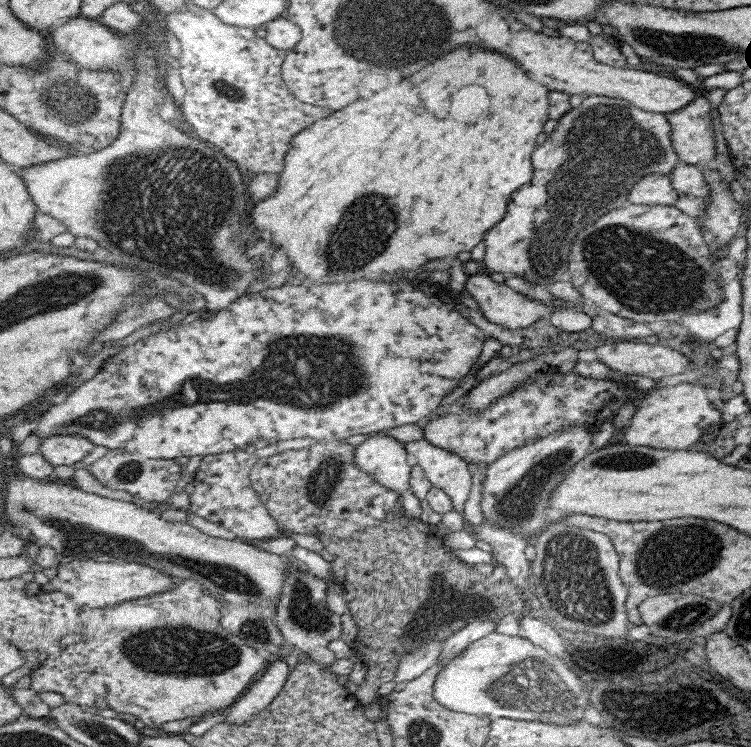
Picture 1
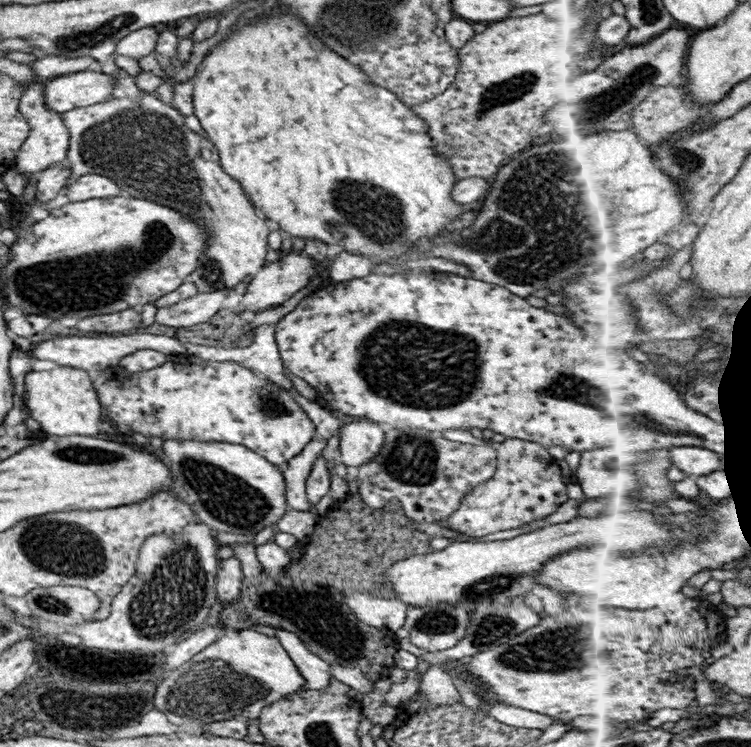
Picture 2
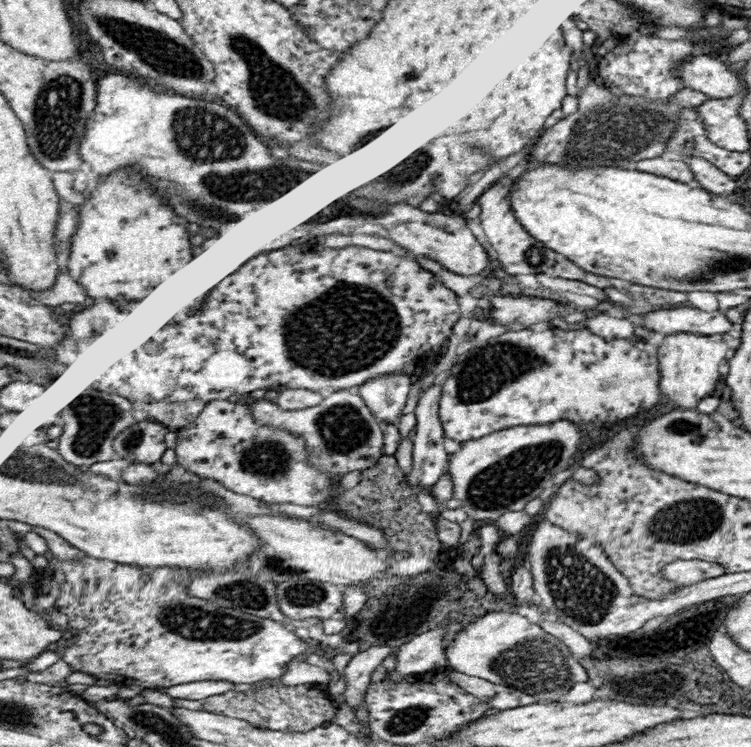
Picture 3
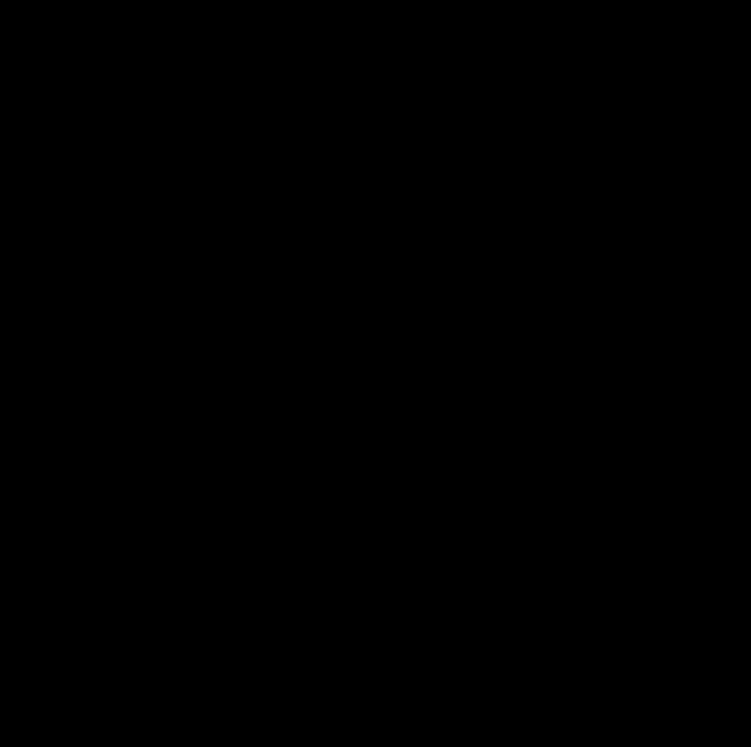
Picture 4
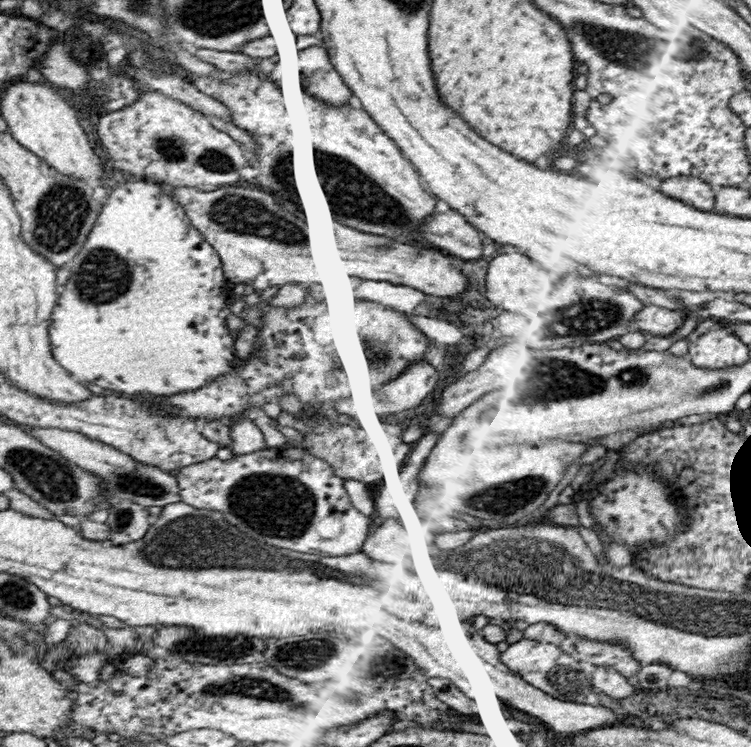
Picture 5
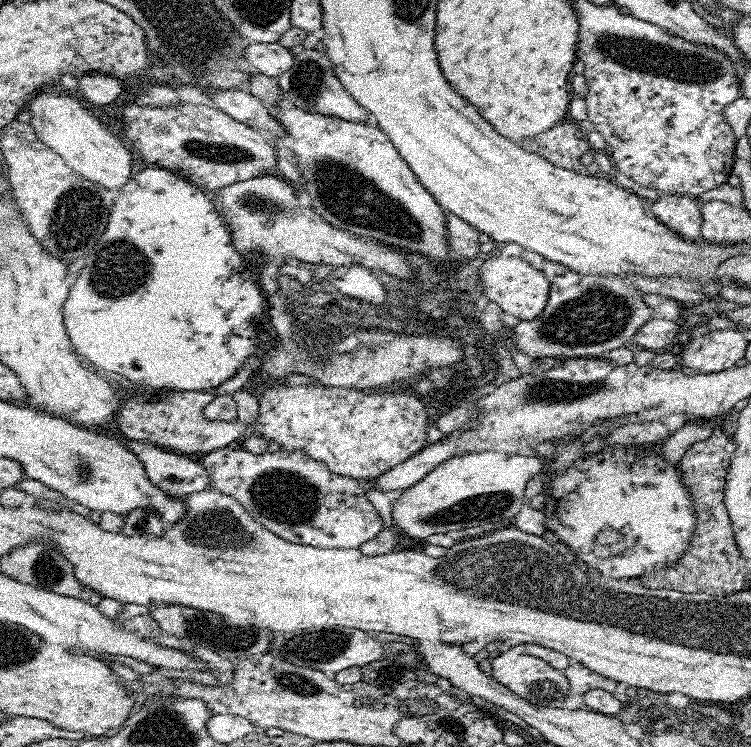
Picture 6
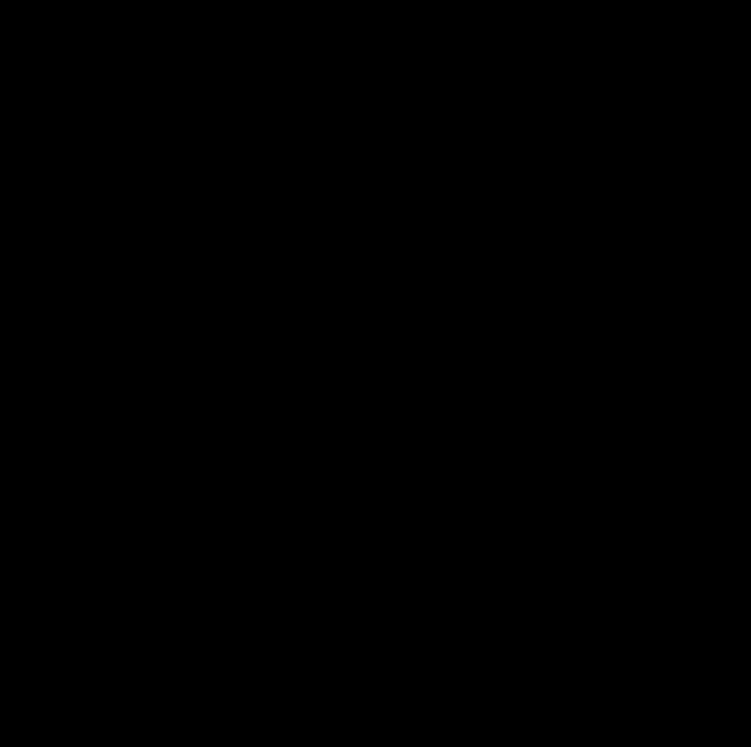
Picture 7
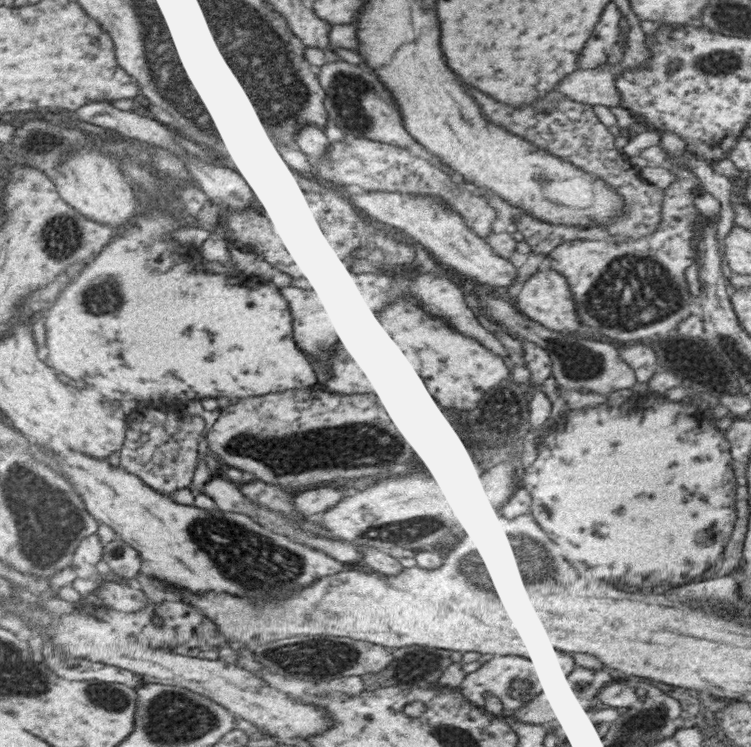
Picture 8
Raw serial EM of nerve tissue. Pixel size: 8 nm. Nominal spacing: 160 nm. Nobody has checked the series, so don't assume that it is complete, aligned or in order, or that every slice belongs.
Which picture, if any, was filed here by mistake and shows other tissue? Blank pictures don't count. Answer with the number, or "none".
none

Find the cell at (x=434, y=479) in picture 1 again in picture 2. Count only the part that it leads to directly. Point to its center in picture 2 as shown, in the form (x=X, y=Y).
(x=297, y=470)

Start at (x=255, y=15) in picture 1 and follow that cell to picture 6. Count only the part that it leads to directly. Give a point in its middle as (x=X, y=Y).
(x=307, y=11)

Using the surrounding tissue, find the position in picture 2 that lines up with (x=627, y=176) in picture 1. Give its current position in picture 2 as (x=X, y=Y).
(x=123, y=170)

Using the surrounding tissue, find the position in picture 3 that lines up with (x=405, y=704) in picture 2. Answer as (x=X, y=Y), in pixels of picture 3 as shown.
(x=331, y=670)

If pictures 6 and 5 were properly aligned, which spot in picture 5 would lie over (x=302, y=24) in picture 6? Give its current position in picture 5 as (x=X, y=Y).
(x=304, y=30)

